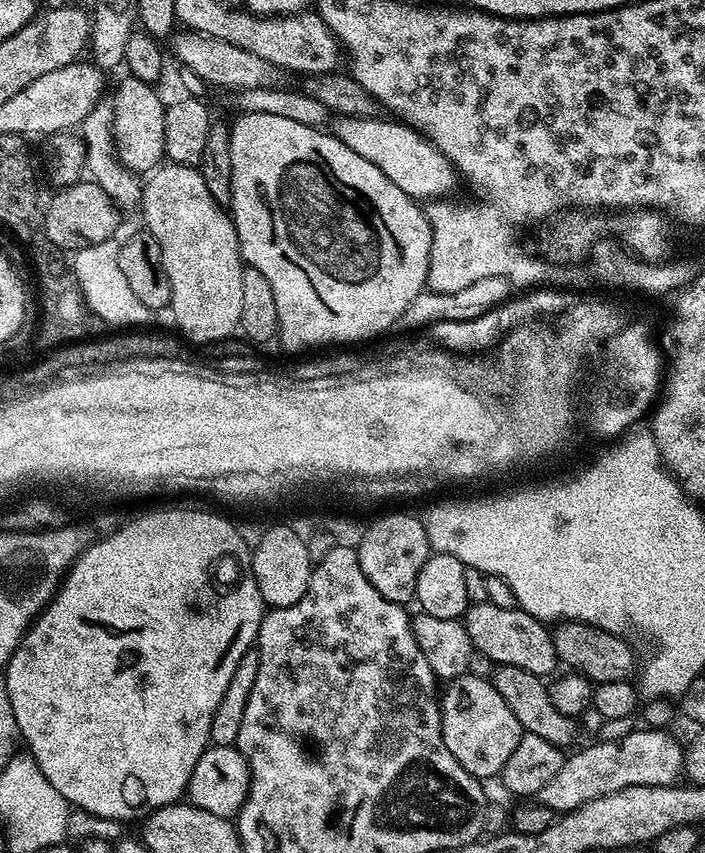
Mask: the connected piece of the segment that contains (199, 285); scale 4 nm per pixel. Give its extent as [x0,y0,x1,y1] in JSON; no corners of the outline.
[141,162,246,344]

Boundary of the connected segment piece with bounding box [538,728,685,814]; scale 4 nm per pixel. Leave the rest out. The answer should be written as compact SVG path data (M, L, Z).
M648 728L644 732L628 732L617 740L600 740L597 744L588 744L581 752L565 755L558 774L542 786L538 800L543 807L549 808L554 814L573 812L594 798L602 798L606 794L614 794L618 790L626 790L630 786L673 786L676 779L684 776L684 749L668 730Z

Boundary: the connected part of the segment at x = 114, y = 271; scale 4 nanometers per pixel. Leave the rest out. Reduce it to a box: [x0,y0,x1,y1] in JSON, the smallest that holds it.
[72,238,154,325]

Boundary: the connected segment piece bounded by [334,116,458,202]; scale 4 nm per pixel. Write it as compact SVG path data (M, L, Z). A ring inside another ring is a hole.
M345 116L337 119L334 134L354 154L362 154L366 162L374 162L402 194L412 197L417 202L435 202L441 198L451 197L456 188L458 173L452 164L439 152L431 142L420 135L415 128L395 119L380 120L376 116L362 119L361 116Z

